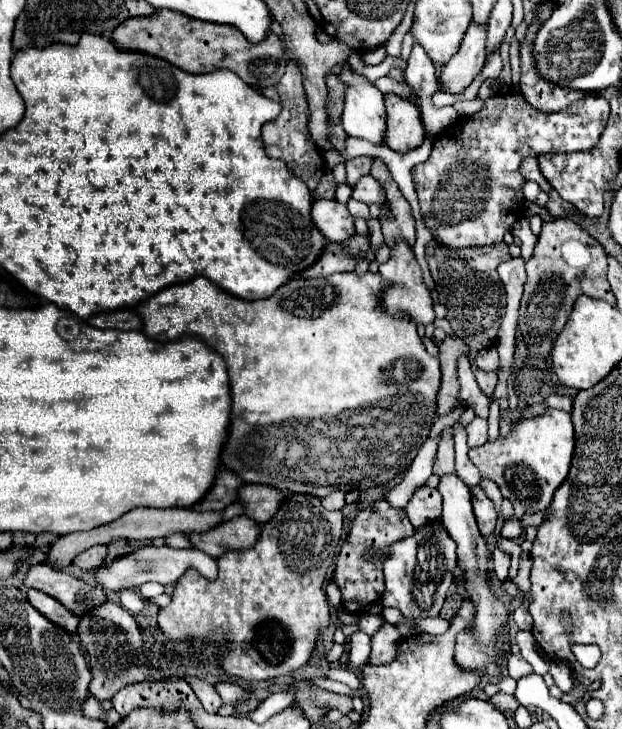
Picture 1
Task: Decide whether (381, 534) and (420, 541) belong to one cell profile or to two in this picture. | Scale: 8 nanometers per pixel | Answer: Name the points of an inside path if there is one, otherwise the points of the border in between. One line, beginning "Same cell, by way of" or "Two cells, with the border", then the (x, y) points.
Two cells, with the border (380, 600), (386, 588), (382, 565), (383, 560), (387, 557), (388, 547), (393, 542), (397, 542), (397, 540), (413, 535), (415, 528)

